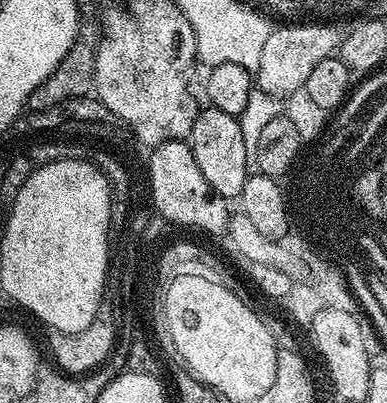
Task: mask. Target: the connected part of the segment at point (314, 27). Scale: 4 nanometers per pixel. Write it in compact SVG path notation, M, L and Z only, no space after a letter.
M299 21L294 25L276 26L265 41L265 49L261 49L261 61L257 72L257 87L267 95L282 95L288 97L305 85L310 67L317 61L336 54L341 38L340 32L335 32L323 21Z

